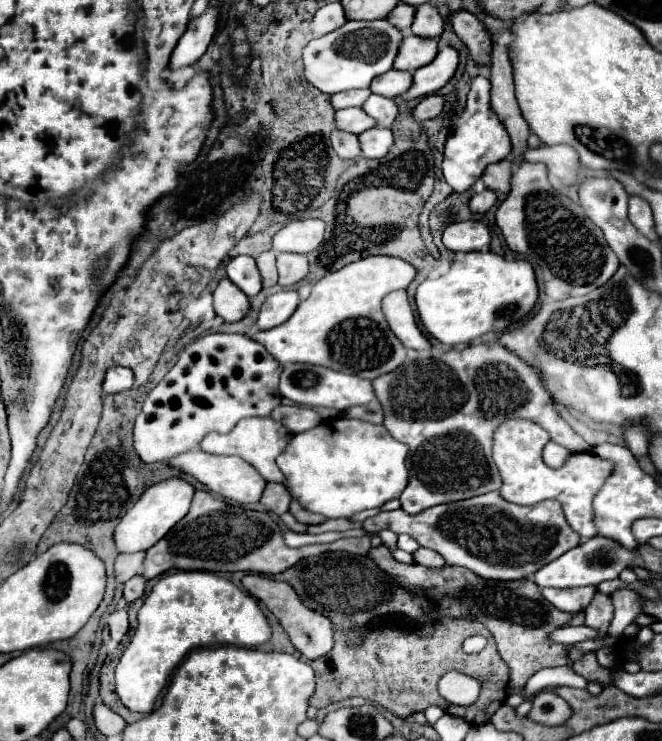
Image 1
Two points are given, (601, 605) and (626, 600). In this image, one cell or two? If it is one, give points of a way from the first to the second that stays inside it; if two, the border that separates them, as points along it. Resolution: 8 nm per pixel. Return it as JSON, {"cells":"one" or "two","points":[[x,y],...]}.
{"cells":"two","points":[[606,633],[614,617],[614,605],[611,596]]}

